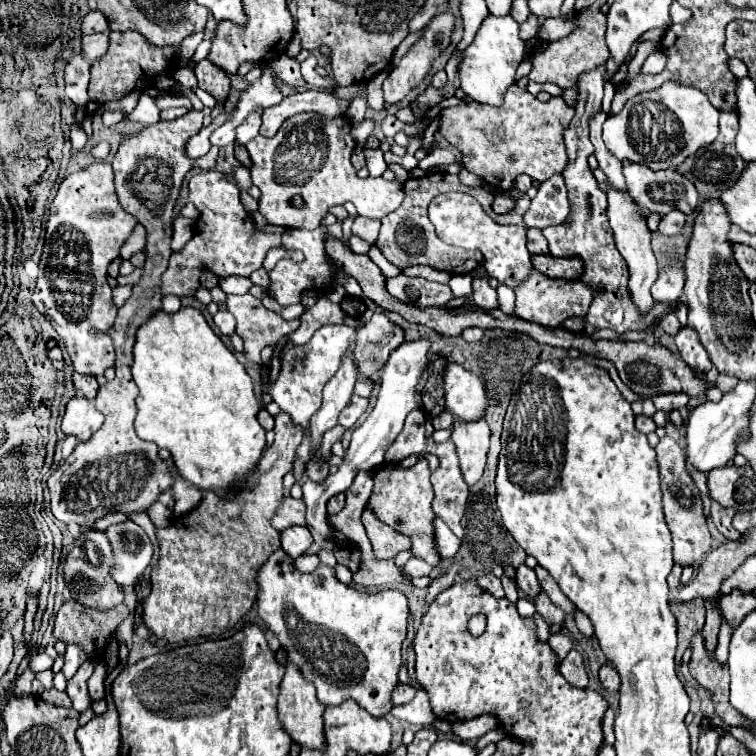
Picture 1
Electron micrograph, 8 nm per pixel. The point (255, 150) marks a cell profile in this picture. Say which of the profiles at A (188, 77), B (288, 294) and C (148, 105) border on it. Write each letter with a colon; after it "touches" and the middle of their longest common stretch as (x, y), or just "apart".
A: apart
B: touches (303, 228)
C: apart

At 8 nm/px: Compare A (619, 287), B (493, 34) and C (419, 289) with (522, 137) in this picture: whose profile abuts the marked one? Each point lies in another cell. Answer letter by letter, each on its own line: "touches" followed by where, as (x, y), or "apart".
A: touches (564, 139)
B: touches (492, 105)
C: apart

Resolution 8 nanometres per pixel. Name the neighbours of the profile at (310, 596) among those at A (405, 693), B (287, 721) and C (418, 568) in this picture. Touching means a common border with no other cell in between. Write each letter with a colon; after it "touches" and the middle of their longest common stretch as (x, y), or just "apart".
A: touches (391, 694)
B: touches (308, 681)
C: apart

